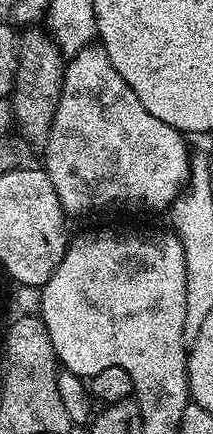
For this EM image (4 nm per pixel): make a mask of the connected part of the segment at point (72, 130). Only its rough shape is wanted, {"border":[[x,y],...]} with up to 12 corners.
{"border":[[98,45],[66,63],[42,165],[63,213],[163,210],[191,176]]}

